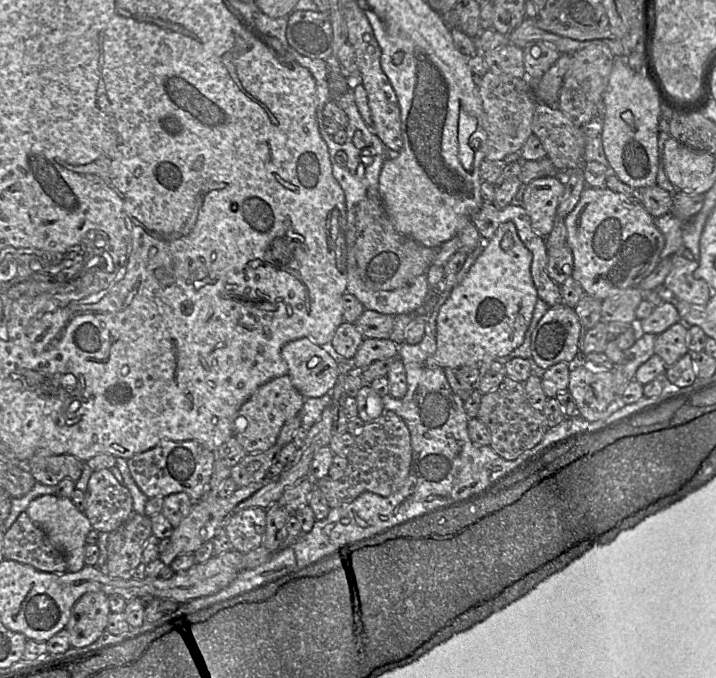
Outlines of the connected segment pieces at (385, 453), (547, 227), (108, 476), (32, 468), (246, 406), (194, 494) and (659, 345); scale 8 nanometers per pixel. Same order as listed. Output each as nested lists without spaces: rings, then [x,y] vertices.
[[[385,410],[376,420],[366,423],[362,432],[355,436],[344,474],[339,479],[324,477],[315,481],[315,489],[325,496],[330,508],[347,505],[363,492],[387,497],[396,492],[406,480],[411,456],[411,438],[406,423],[395,411]]]
[[[556,176],[537,178],[525,186],[523,207],[530,217],[532,228],[544,238],[553,229],[564,191],[564,183]]]
[[[109,469],[93,471],[85,495],[84,514],[92,529],[110,533],[125,524],[133,512],[133,499]]]
[[[61,454],[32,457],[21,466],[32,474],[36,482],[56,486],[64,478],[76,482],[82,474],[84,462],[72,455]]]
[[[288,375],[268,381],[260,386],[235,414],[233,437],[248,454],[267,451],[276,444],[282,426],[292,417],[300,415],[304,400]]]
[[[163,440],[155,447],[128,459],[127,464],[133,480],[148,498],[164,498],[184,492],[194,502],[201,499],[204,486],[210,480],[214,461],[213,452],[196,441]]]
[[[679,321],[664,332],[658,334],[655,340],[654,352],[667,367],[677,362],[688,350],[688,326]]]

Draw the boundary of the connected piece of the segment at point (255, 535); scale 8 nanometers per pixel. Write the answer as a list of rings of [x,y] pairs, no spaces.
[[[251,507],[234,514],[224,526],[234,550],[243,554],[263,543],[266,531],[266,509]]]

